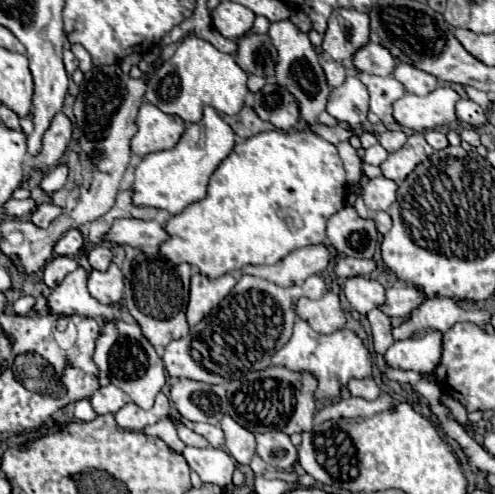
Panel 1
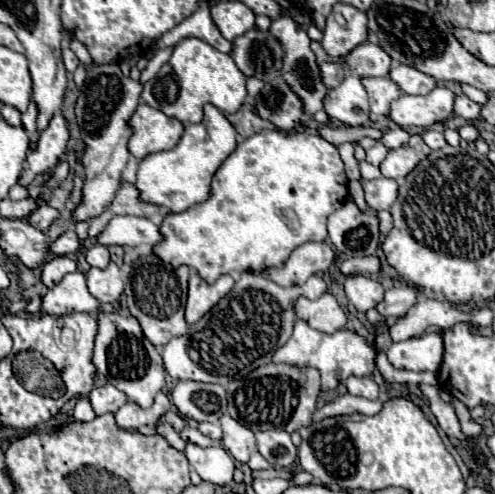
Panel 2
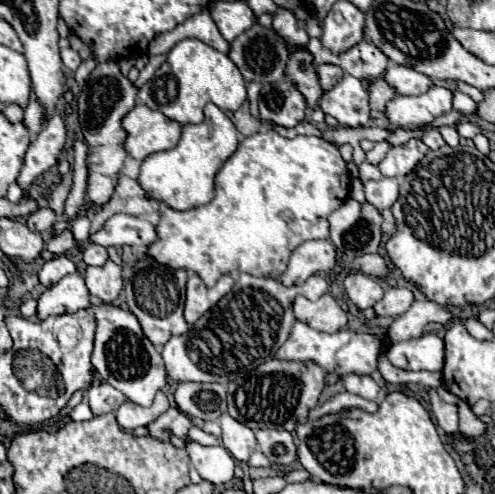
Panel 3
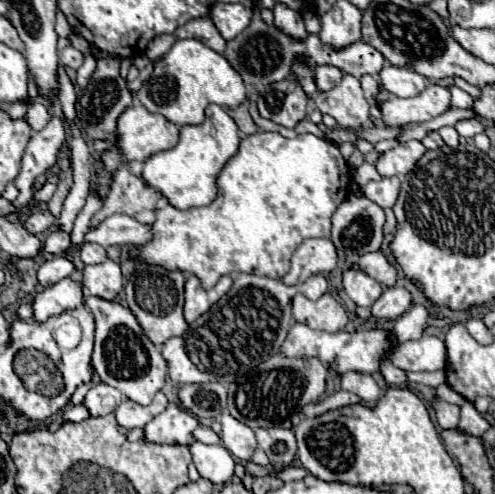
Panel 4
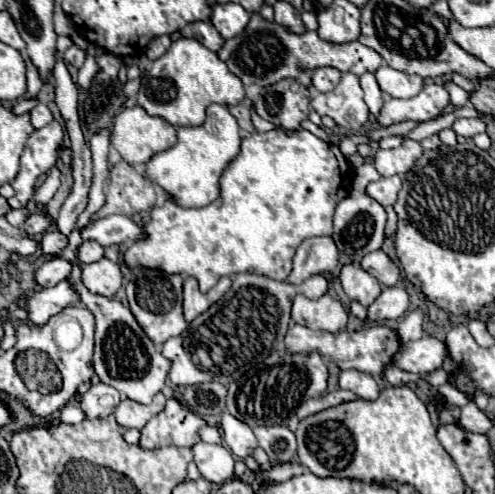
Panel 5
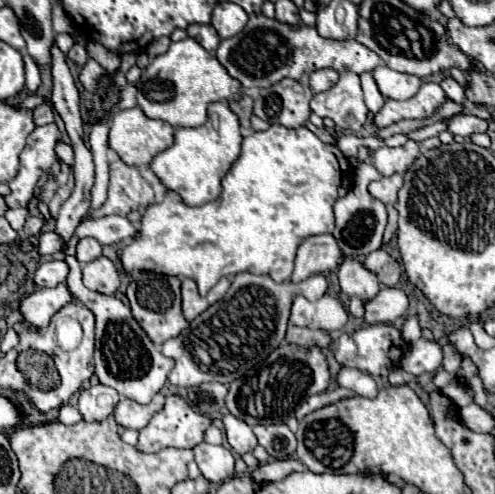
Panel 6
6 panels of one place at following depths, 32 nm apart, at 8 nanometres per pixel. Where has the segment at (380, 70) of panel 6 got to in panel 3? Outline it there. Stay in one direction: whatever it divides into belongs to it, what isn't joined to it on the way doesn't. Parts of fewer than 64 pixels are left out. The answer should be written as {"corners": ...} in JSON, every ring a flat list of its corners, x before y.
{"corners":[[388,64,386,72,382,74,382,78,388,82,388,86,392,90,396,90,400,96,418,96,422,92,426,92,432,86,432,80,420,72,416,72,414,68,408,66,396,66,396,64]]}

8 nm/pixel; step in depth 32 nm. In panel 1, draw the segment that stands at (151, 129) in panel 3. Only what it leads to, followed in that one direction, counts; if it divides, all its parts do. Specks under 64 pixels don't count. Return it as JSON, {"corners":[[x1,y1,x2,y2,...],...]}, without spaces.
{"corners":[[142,102,136,116,138,132,130,140,130,150,136,156,146,156,158,150,170,150,184,134,184,122,178,116,160,112,156,106]]}

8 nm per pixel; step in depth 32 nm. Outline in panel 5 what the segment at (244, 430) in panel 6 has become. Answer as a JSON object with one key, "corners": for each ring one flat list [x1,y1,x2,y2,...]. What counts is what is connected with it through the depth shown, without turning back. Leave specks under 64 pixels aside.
{"corners":[[224,412,220,418,220,424,224,430,224,442,236,456,244,458,244,456,252,454,252,450,258,446,252,428,248,424,240,422,238,418,234,418,232,414]]}

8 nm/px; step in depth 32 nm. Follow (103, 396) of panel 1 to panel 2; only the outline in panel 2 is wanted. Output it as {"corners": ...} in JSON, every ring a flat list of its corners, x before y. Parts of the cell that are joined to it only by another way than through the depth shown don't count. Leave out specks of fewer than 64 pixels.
{"corners":[[104,384,94,388,88,394,88,400,96,414,106,414,106,412,116,412,128,400,128,396,124,396,124,392,116,390,112,384]]}

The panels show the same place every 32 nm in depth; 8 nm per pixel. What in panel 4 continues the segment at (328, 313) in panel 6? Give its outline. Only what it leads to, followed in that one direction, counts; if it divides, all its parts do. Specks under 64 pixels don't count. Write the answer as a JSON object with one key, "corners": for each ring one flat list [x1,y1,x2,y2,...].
{"corners":[[296,294,292,316,296,322,324,332,340,332,348,322,346,310,330,294,324,294,320,300,308,300,306,296]]}

